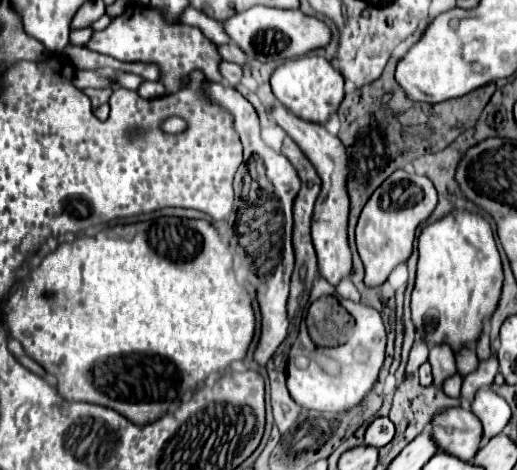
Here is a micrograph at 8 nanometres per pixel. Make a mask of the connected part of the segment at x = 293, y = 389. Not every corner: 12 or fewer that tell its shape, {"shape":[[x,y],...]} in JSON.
{"shape":[[342,296],[354,338],[290,348],[288,392],[336,414],[372,390],[386,332],[374,308]]}

